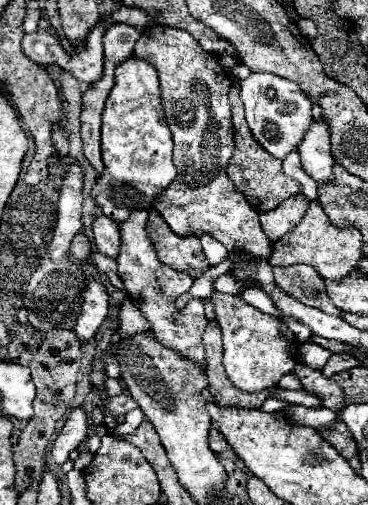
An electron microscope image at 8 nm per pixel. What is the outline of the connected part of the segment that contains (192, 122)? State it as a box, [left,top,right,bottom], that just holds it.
[133,26,273,258]

